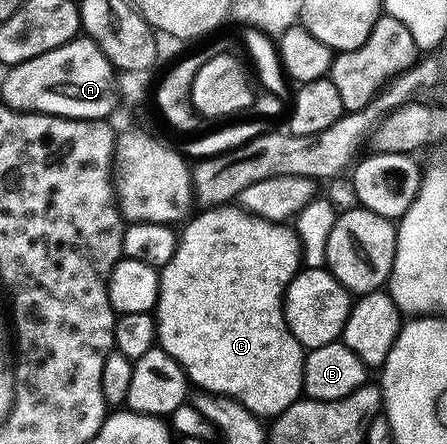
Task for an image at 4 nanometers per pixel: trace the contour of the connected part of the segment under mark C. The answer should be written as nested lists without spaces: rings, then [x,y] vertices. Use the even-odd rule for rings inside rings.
[[[209,206],[201,211],[205,212],[199,213],[197,217],[194,215],[180,229],[175,254],[171,258],[171,262],[167,262],[167,266],[160,269],[159,272],[161,293],[157,295],[157,307],[155,309],[159,346],[171,358],[175,358],[177,364],[180,364],[190,385],[197,387],[198,384],[201,387],[198,389],[204,390],[206,393],[232,398],[244,406],[254,417],[269,416],[268,418],[276,418],[280,412],[287,410],[287,406],[294,404],[303,392],[301,383],[303,382],[303,362],[305,361],[306,349],[302,348],[301,343],[294,339],[291,334],[291,330],[285,321],[284,309],[285,293],[288,292],[289,284],[303,264],[301,242],[290,227],[289,229],[285,228],[287,226],[284,223],[253,216],[249,212],[244,212],[240,206]]]

